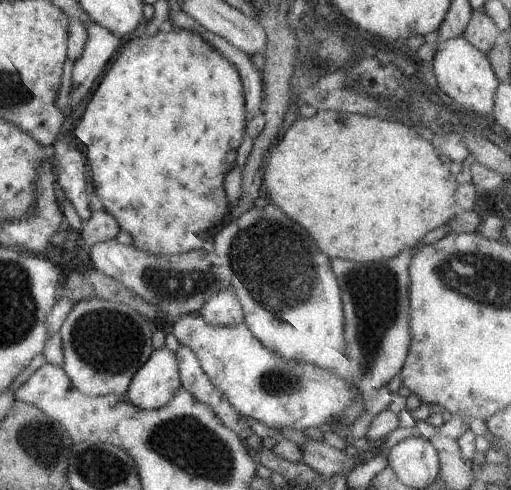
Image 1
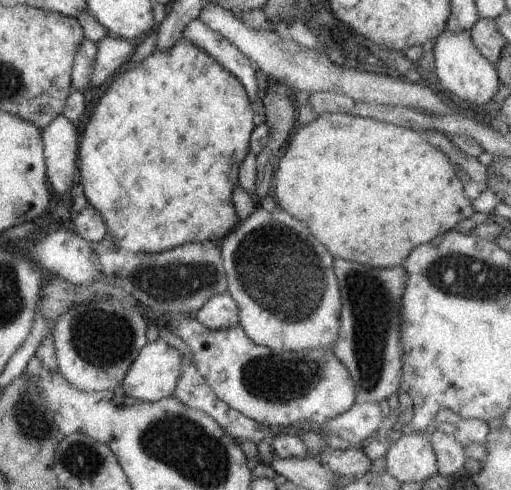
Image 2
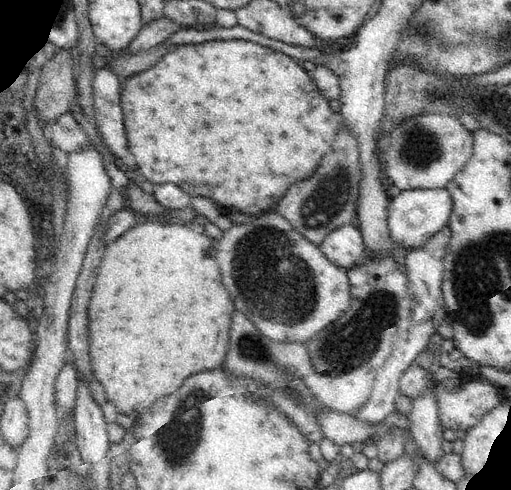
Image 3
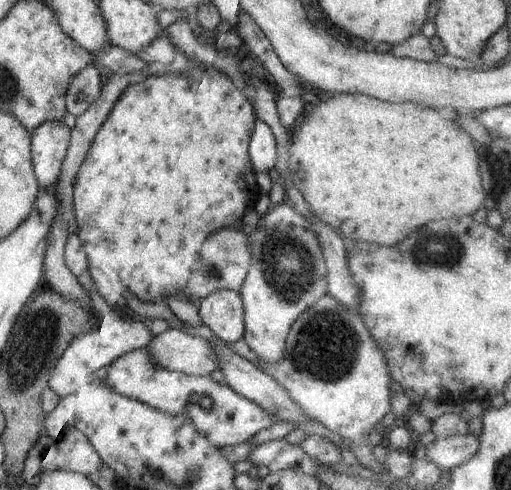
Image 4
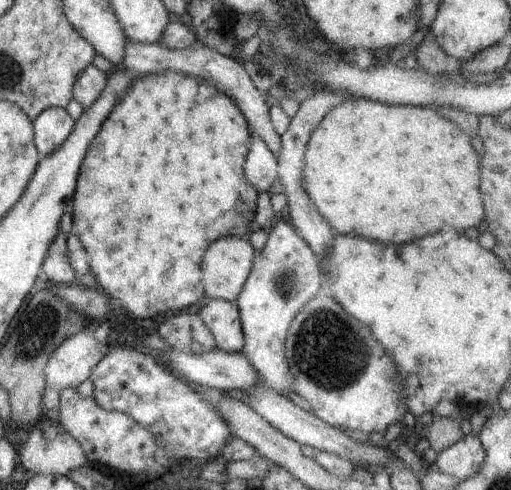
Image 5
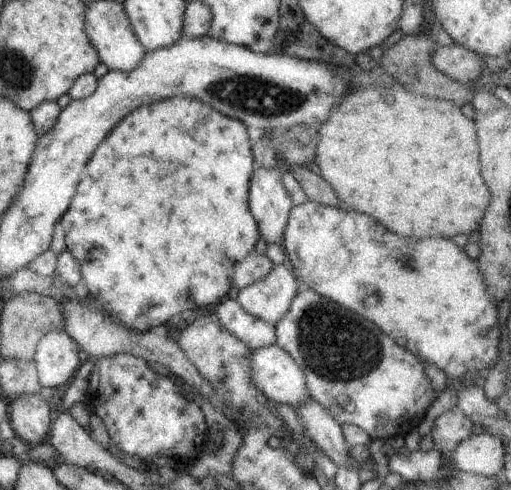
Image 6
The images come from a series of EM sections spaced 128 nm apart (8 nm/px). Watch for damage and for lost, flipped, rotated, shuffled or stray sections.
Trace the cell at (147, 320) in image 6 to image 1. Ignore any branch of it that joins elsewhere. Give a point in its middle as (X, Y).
(165, 126)

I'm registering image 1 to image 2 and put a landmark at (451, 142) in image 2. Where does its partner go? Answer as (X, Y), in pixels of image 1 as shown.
(444, 136)

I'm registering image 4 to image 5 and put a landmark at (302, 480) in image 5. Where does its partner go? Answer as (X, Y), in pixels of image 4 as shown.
(306, 470)

